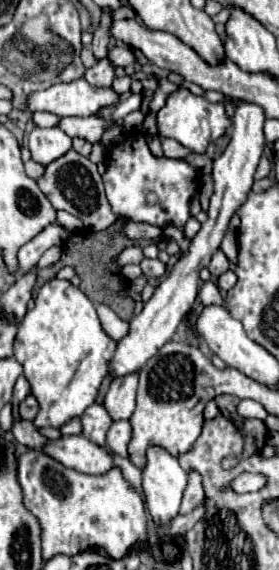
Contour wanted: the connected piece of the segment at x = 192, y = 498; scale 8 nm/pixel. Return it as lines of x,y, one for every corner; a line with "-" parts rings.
191,470
189,484
187,484
187,490
185,490
183,502
181,502
181,514
193,512
203,502
203,498
205,498
205,494
203,494
203,486
201,486
201,476
195,470

